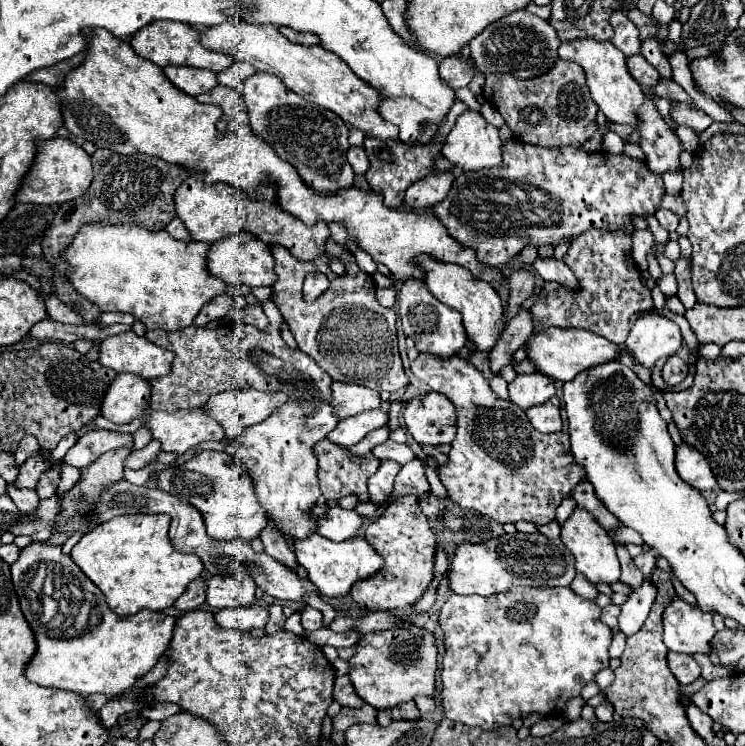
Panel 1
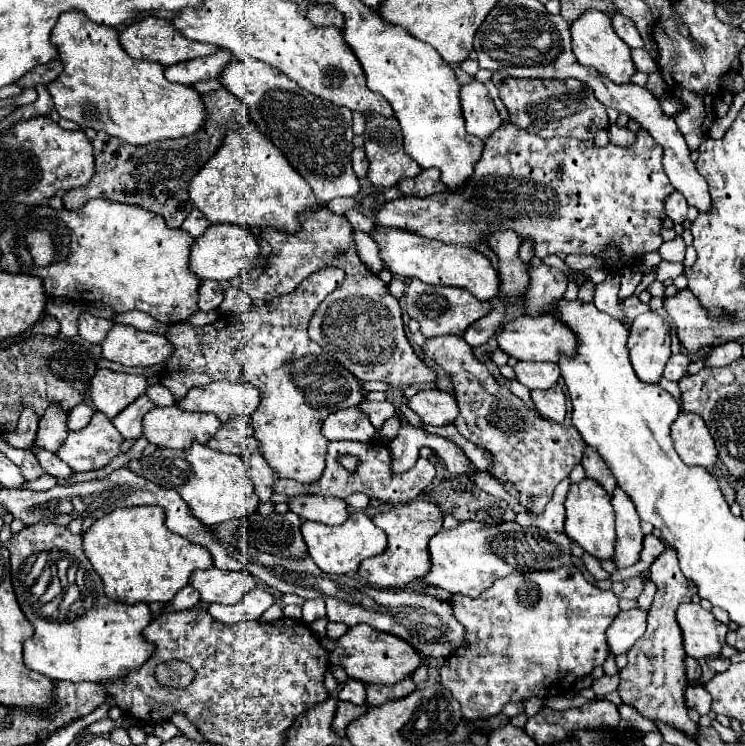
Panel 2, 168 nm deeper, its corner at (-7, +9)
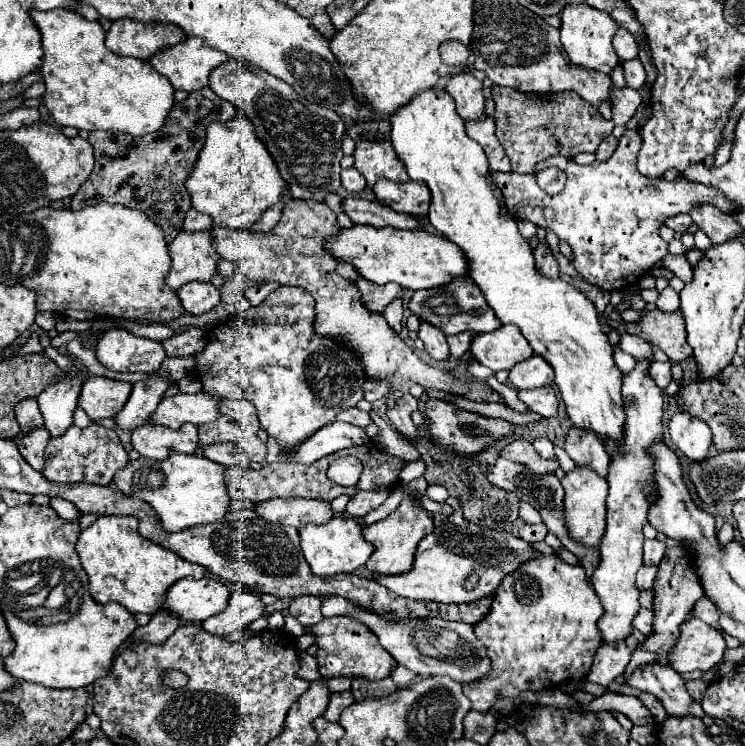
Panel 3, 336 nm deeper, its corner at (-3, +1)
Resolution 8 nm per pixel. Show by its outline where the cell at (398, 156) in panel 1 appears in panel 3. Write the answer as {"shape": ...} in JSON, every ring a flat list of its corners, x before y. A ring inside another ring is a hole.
{"shape":[[370,121,354,123,348,127,348,135,356,141,356,163,354,167,366,177,372,187,378,179,390,181,410,181,404,165,398,161,390,143,390,121]]}

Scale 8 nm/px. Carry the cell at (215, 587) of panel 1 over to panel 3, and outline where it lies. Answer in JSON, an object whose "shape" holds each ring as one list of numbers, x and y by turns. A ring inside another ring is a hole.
{"shape":[[184,577,168,589,168,601,164,609,180,615,182,621,202,623,210,615,222,613,228,607,232,591,218,579,212,577]]}

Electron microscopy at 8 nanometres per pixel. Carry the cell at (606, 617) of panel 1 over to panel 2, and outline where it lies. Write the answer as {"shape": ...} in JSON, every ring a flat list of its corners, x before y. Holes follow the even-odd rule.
{"shape":[[642,571,642,573,638,573,638,575,634,575,632,579,626,579,626,581,622,581,622,583,614,583,614,593,618,595,618,597,626,597,626,599,638,599,638,595,642,593,642,589,644,589,644,581,646,581,646,571]]}

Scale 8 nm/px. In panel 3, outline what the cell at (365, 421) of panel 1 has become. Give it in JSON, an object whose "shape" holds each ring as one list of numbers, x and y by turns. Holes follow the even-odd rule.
{"shape":[[334,421,334,423,324,425,320,433,314,433,312,439,304,441,304,445,300,445,296,453,292,453,290,461,310,465,334,451,354,447,354,445,366,445,366,443,370,443,370,437,366,435,364,429,344,423,344,421]]}

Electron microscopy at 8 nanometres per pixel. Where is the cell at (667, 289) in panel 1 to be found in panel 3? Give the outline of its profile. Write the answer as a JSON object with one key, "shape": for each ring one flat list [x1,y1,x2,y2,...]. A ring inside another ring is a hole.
{"shape":[[666,287,666,289,660,293,658,303,656,303,656,307,660,307,662,311,674,311,674,309,678,309,678,305,680,305,678,293,676,293,672,287]]}

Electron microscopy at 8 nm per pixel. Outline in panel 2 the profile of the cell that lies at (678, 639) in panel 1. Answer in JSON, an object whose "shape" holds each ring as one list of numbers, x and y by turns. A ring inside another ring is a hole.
{"shape":[[684,603,678,609,678,625,684,635,686,655,692,659,714,657,726,643,728,625,714,619,702,605]]}

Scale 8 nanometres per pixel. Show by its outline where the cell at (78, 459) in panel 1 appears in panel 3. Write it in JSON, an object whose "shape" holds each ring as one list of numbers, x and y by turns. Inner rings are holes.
{"shape":[[90,423,88,427,70,427,64,437,50,439,46,447,46,469,44,477,58,483,94,483,94,485,110,485,112,477,118,469,128,463,128,451,122,447,118,435,112,429,106,429,98,423]]}

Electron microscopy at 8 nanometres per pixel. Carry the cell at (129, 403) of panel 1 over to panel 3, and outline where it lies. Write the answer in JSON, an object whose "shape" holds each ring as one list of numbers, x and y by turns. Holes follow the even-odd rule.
{"shape":[[90,377,82,385,78,405,88,413,92,421,100,421,106,417,114,417,126,405,130,391,130,383,106,377]]}

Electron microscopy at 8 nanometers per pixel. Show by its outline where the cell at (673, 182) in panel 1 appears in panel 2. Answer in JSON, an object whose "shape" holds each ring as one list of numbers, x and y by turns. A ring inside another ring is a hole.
{"shape":[[674,191,666,199,666,215,670,219,674,219,674,223,684,223,686,221,686,213,688,213,688,205,686,205,684,197,678,191]]}

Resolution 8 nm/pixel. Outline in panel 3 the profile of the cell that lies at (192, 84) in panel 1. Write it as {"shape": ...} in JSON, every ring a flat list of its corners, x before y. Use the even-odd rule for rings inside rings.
{"shape":[[186,39,184,45,176,47,178,49,166,49,164,53,158,53,150,59,150,63,172,83,174,89,182,89,188,93,208,87,210,73,218,65,228,61,226,53,208,49,204,41]]}

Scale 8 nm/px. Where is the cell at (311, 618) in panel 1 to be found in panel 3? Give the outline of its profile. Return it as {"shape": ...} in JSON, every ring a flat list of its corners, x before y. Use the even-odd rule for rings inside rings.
{"shape":[[304,595,304,597,296,597,290,603,290,615,296,617,302,625,310,627,322,621,322,613,320,613,320,599,312,597,312,595]]}

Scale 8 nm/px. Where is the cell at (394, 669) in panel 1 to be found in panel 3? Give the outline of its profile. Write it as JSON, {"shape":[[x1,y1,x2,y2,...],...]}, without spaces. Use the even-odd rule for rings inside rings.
{"shape":[[334,617,334,619,322,619,320,625,312,625,310,633,316,635,316,645,318,645,318,669,320,675,330,679,330,677,362,677,368,681,380,681,386,679,392,669,398,665,396,659,382,649,378,643,376,635,360,621,352,621,350,617]]}

